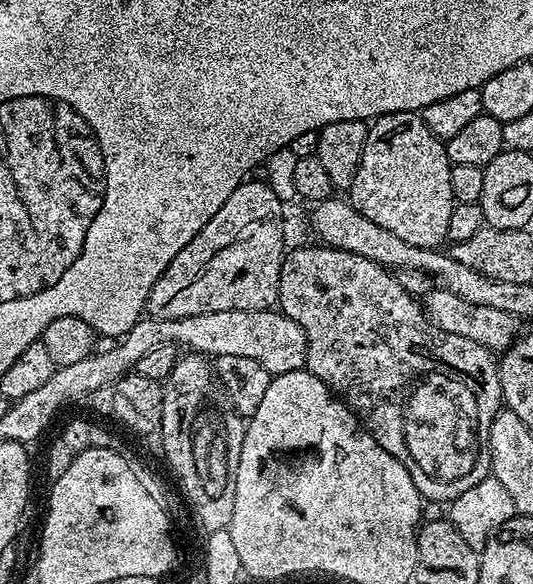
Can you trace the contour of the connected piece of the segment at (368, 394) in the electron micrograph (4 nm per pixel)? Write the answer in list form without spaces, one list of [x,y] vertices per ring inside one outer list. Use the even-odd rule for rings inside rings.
[[[321,243],[301,245],[298,249],[290,248],[281,260],[279,291],[277,305],[280,312],[286,313],[299,327],[305,336],[305,369],[313,373],[326,385],[334,395],[340,397],[353,410],[353,416],[364,425],[366,431],[411,475],[418,493],[430,501],[450,503],[463,495],[469,488],[475,487],[485,477],[490,476],[489,467],[489,431],[497,410],[502,408],[501,380],[499,379],[498,358],[479,343],[463,339],[463,335],[451,335],[429,322],[422,302],[408,293],[396,282],[394,274],[388,268],[373,262],[361,255],[352,254],[343,249],[328,248]]]

